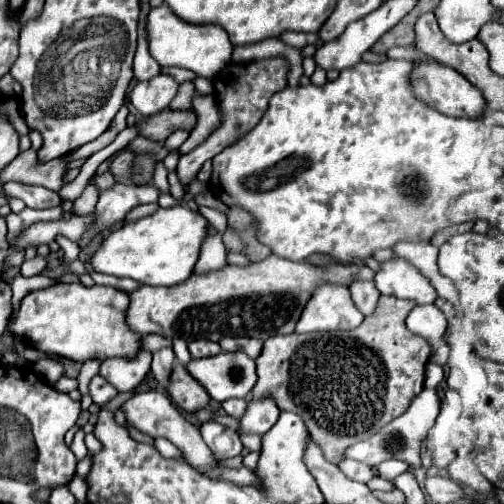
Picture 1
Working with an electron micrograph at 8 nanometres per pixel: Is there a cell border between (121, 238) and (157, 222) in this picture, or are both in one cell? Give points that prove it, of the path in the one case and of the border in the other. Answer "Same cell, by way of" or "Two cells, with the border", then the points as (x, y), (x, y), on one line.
Same cell, by way of (141, 240)

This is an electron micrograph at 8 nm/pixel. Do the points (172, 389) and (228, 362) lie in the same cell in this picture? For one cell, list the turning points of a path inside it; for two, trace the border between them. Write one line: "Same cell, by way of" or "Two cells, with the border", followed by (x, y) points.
Two cells, with the border (185, 366), (189, 374), (194, 379), (197, 379), (198, 383), (202, 384), (202, 387), (204, 387), (211, 399)

